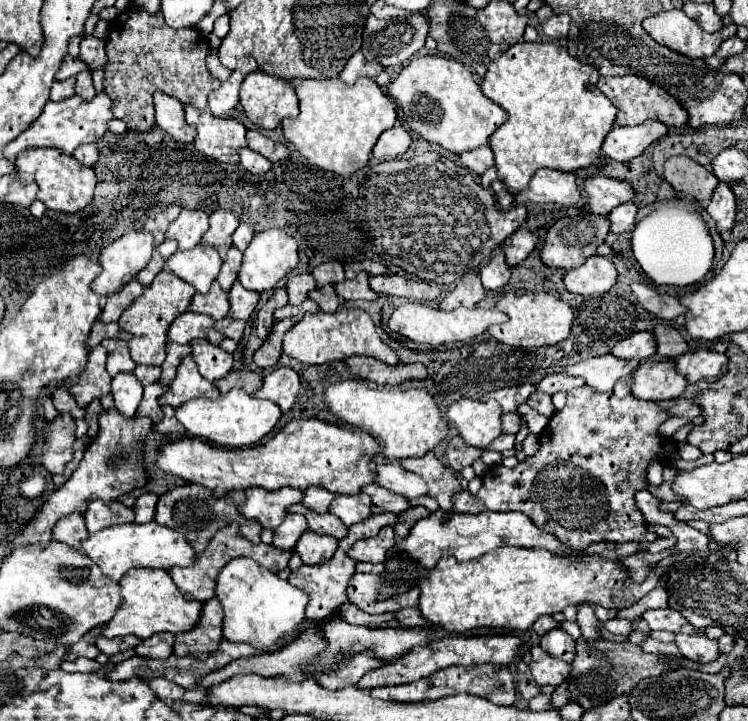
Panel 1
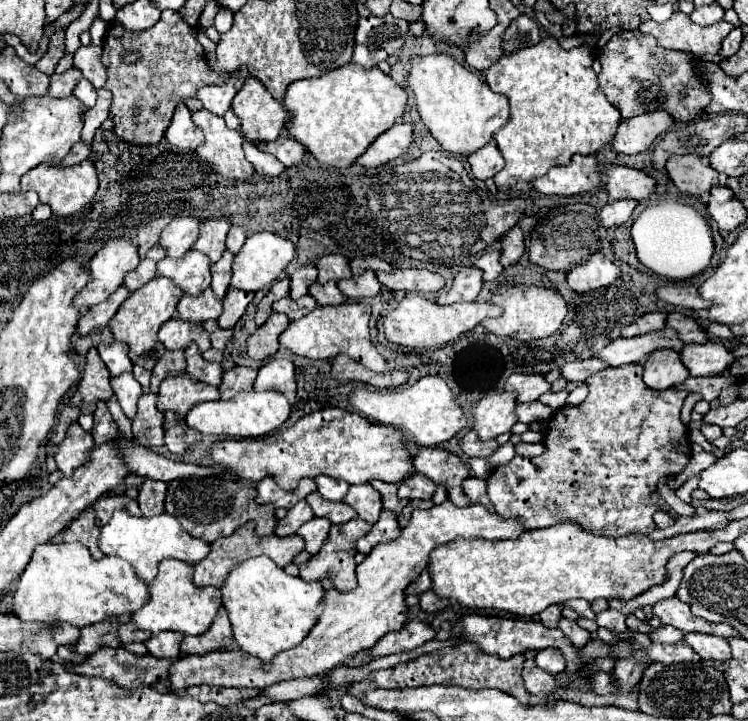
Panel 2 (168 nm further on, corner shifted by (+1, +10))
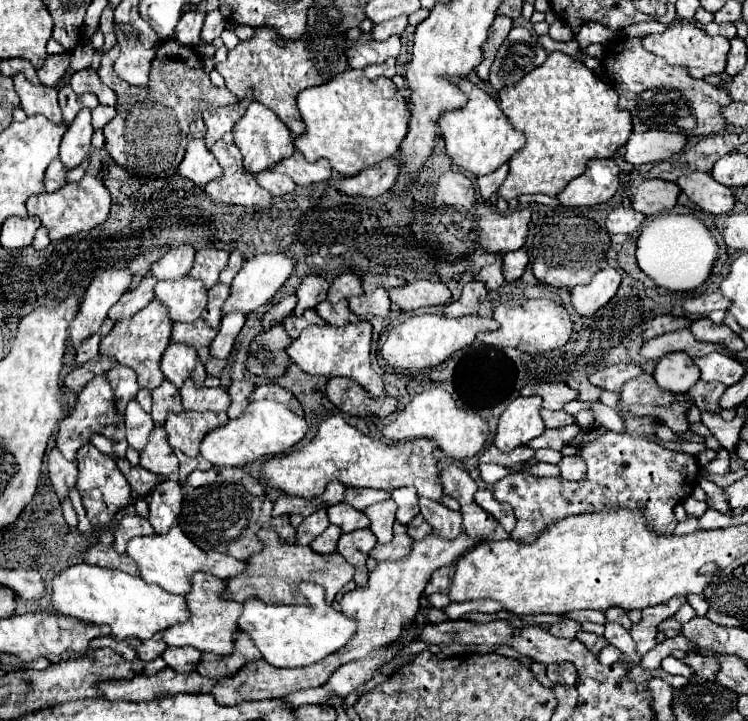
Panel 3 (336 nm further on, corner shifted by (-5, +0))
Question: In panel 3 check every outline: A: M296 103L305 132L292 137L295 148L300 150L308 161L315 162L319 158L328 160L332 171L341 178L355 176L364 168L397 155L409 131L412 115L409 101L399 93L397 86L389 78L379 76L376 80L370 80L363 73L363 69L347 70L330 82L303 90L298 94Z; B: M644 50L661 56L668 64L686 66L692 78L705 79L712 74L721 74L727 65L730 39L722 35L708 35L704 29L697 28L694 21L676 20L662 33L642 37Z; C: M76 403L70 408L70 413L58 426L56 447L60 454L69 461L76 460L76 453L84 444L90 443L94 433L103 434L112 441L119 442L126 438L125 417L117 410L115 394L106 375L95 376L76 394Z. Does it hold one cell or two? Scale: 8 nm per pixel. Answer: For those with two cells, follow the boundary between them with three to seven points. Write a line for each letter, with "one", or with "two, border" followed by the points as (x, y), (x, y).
A: one
B: one
C: one

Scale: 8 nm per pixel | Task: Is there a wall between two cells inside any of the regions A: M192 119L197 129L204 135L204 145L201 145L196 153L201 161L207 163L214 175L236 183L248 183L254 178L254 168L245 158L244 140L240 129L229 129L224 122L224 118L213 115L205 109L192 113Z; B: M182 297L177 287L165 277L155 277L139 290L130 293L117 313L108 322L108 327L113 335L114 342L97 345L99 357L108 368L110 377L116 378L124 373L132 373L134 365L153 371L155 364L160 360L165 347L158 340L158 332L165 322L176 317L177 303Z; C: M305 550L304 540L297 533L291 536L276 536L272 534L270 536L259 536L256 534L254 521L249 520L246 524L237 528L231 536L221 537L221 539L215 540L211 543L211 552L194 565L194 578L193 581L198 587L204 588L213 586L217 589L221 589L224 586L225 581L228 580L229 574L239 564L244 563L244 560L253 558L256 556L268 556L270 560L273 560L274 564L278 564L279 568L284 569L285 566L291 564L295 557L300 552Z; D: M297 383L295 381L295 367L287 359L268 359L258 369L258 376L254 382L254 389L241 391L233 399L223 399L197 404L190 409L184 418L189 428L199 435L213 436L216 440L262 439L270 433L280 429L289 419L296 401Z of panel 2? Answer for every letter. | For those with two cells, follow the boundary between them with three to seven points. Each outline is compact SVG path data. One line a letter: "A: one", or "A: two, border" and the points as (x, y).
A: one
B: two, border (114, 341), (120, 341), (126, 345), (128, 357), (133, 365)
C: one
D: two, border (253, 389), (277, 389), (292, 404)

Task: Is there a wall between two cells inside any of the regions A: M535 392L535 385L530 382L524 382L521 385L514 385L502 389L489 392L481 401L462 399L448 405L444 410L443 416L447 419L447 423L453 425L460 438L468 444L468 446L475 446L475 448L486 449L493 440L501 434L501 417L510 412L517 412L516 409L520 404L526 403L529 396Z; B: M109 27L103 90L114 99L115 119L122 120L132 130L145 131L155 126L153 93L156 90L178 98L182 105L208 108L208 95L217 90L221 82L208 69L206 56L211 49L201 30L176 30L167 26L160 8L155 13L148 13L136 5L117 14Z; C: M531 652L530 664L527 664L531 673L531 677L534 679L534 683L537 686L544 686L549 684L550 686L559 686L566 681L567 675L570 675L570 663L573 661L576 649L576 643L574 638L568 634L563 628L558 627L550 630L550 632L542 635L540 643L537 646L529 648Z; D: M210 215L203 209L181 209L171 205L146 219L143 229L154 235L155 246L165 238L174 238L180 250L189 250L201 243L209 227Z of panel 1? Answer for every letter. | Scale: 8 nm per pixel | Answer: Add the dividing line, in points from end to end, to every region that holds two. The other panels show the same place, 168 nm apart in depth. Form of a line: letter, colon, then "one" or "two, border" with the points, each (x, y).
A: two, border (481, 401), (493, 398), (503, 414)
B: one
C: two, border (538, 645), (550, 655), (569, 663)
D: two, border (181, 209), (168, 225), (165, 231), (166, 237)

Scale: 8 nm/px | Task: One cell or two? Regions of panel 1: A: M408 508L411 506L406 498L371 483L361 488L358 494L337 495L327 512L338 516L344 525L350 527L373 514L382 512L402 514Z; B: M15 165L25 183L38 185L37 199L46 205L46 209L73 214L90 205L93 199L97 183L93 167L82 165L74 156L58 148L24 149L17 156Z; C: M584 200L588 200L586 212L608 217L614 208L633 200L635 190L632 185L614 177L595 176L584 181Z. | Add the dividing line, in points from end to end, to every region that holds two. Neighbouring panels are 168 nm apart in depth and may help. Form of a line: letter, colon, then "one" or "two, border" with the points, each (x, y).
A: two, border (360, 491), (370, 498), (370, 510), (373, 513)
B: one
C: one

